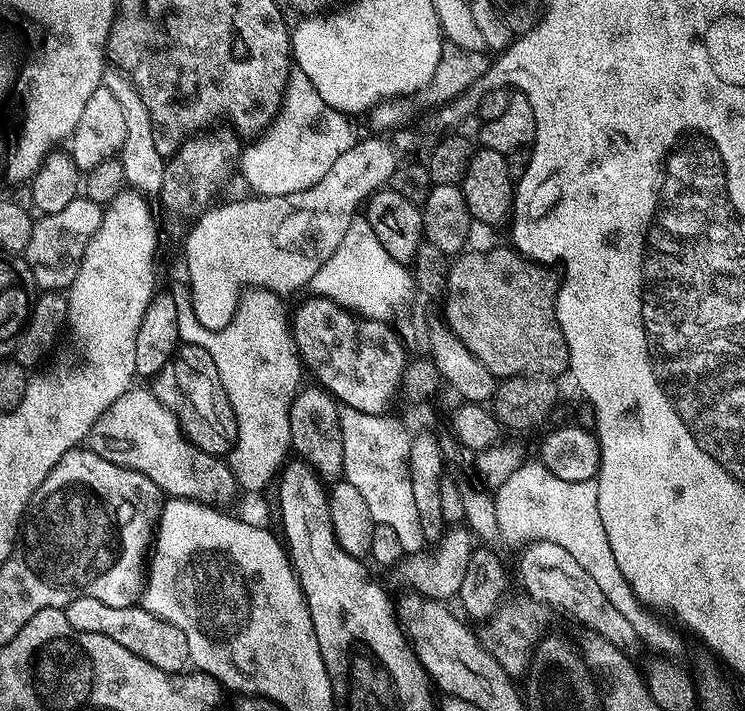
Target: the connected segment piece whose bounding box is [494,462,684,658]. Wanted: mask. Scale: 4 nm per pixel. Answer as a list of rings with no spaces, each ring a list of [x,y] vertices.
[[[526,462],[500,488],[495,489],[496,514],[498,516],[499,539],[509,540],[512,544],[529,546],[540,542],[552,542],[554,546],[562,546],[566,554],[571,554],[574,562],[601,588],[606,599],[634,626],[634,634],[639,643],[654,648],[655,653],[668,658],[680,658],[684,652],[684,644],[659,620],[657,613],[646,606],[636,596],[614,562],[614,550],[610,550],[610,542],[606,538],[606,526],[602,526],[602,514],[598,514],[598,490],[595,480],[586,482],[566,482],[558,478],[543,462]]]

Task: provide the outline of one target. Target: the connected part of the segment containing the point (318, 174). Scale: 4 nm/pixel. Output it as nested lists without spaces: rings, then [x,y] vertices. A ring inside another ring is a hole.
[[[299,70],[288,73],[288,85],[276,119],[264,129],[259,138],[243,149],[238,168],[257,197],[270,192],[295,194],[314,186],[330,166],[354,143],[352,124],[347,115],[322,102],[322,94],[314,90],[314,82]]]

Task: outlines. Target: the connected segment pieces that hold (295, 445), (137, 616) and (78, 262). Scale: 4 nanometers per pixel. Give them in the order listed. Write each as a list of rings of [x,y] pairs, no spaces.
[[[320,386],[315,387],[305,387],[292,399],[290,406],[291,451],[305,464],[309,464],[321,480],[336,482],[344,475],[344,443],[340,425],[340,408],[331,392]]]
[[[74,598],[74,602],[65,606],[64,613],[66,622],[70,622],[74,630],[106,634],[106,638],[114,638],[118,646],[126,646],[130,654],[138,654],[138,658],[150,662],[150,666],[158,666],[158,670],[180,674],[189,667],[190,646],[186,634],[170,621],[150,614],[143,606],[106,606],[106,602],[98,602],[98,598]]]
[[[78,198],[63,210],[49,216],[41,215],[33,223],[30,242],[24,247],[22,255],[34,274],[37,289],[59,292],[67,290],[72,285],[78,274],[78,266],[82,266],[86,246],[90,238],[94,238],[103,217],[104,208],[101,205],[85,198]]]

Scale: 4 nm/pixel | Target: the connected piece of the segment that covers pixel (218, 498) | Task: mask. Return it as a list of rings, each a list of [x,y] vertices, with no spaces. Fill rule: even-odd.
[[[133,386],[129,392],[122,394],[118,402],[114,402],[104,413],[90,426],[86,446],[94,454],[106,458],[106,462],[114,462],[123,468],[138,470],[158,486],[161,493],[168,498],[179,498],[180,500],[198,500],[211,502],[216,506],[224,506],[224,503],[238,492],[234,474],[228,468],[227,463],[219,456],[211,456],[198,446],[194,446],[184,437],[180,430],[180,424],[176,421],[176,415],[153,394],[151,387]]]

